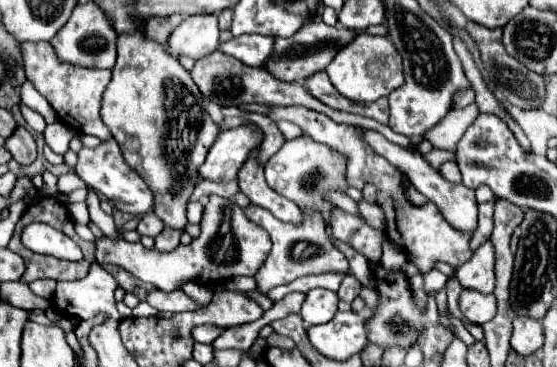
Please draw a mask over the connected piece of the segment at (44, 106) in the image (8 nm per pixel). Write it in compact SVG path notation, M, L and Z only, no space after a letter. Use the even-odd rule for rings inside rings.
M26 79L26 83L22 85L22 101L30 107L30 109L34 109L34 111L38 111L46 121L50 121L50 118L53 116L55 119L55 112L52 115L51 105L48 105L44 99L42 99L42 95L36 91L36 87L32 87L30 85L30 81Z

